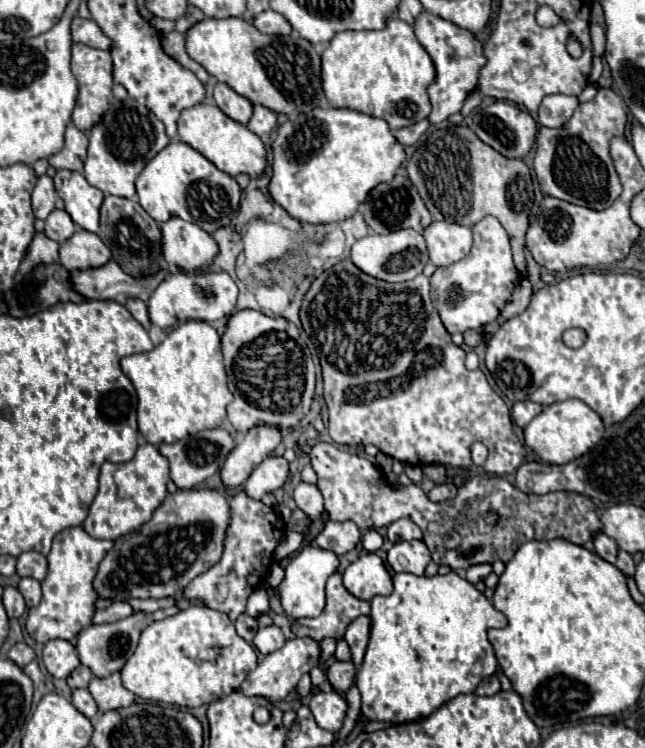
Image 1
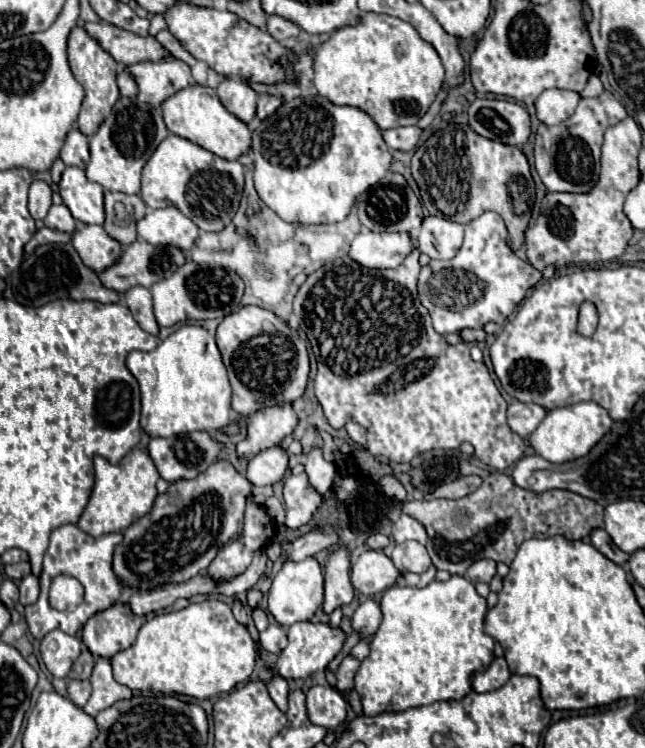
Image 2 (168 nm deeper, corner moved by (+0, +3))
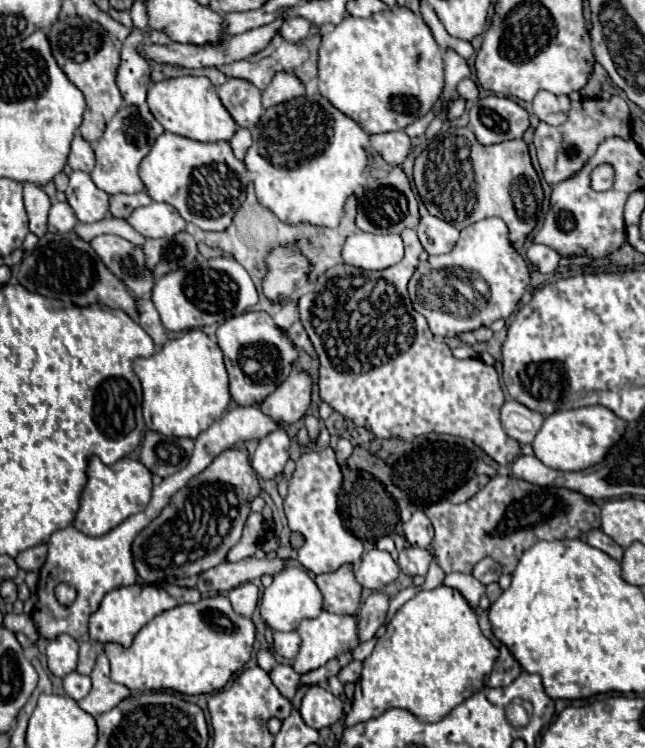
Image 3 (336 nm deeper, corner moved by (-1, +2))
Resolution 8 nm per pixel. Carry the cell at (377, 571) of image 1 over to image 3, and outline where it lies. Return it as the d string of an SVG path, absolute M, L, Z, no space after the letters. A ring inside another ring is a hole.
M372 548L362 556L362 562L356 570L356 580L362 584L362 588L382 590L386 584L396 580L398 574L400 568L392 560L392 556L388 552Z

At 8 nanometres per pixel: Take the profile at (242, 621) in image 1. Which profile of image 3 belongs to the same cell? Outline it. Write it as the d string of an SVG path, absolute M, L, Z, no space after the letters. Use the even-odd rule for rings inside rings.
M248 582L248 584L242 584L238 588L232 588L228 592L228 600L232 602L232 608L236 612L240 612L242 616L252 616L254 608L258 604L258 586Z

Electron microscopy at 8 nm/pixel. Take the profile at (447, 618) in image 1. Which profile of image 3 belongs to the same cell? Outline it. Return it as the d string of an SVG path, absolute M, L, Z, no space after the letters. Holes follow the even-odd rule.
M448 586L420 590L394 614L394 618L388 622L386 632L378 638L374 652L364 660L364 670L360 674L360 680L356 682L352 710L345 715L344 728L376 718L390 708L408 710L424 724L438 722L452 708L486 686L486 678L490 676L498 654L498 648L482 634L474 610L458 590Z

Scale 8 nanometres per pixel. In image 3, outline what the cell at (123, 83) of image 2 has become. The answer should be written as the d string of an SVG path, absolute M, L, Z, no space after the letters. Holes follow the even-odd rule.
M134 30L128 40L120 44L120 68L116 76L116 84L122 92L122 98L130 106L138 106L146 102L146 90L150 86L150 64L144 56L138 54L138 46L146 40L148 34L144 30Z

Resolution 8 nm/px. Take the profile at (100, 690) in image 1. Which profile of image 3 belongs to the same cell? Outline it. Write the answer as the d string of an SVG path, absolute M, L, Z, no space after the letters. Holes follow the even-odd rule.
M104 652L98 654L96 666L90 678L92 678L92 690L88 692L86 698L78 702L78 706L92 716L112 710L120 700L130 696L130 690L126 686L110 680L110 666L108 666L108 658L104 656Z

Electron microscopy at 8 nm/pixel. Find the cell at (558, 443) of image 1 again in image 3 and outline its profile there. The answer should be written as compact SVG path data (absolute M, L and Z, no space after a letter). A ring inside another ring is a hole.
M604 406L560 410L548 416L536 434L532 448L540 462L556 470L584 470L606 460L610 448L626 432L626 422Z

